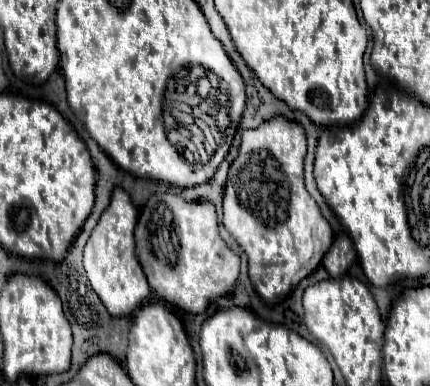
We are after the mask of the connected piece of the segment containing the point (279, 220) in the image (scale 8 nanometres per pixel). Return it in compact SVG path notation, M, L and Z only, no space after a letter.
M274 117L274 121L266 121L266 125L242 131L242 145L238 157L230 165L224 187L222 223L236 239L240 249L248 255L250 281L268 305L284 301L290 291L320 265L322 257L332 245L332 229L304 187L304 155L306 133L302 125L284 117Z

